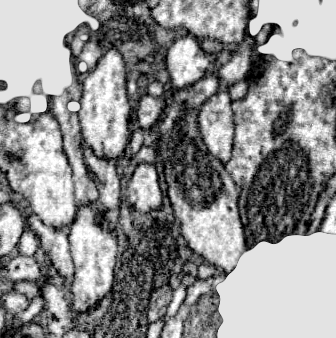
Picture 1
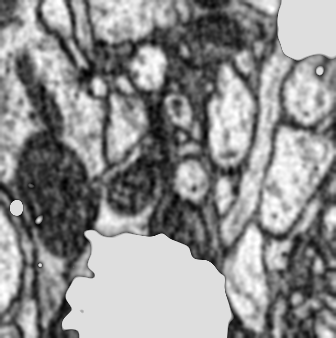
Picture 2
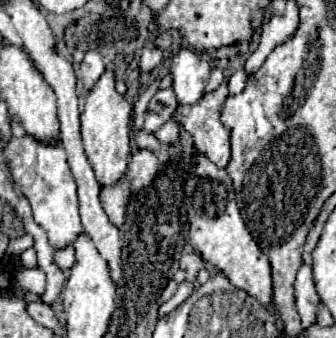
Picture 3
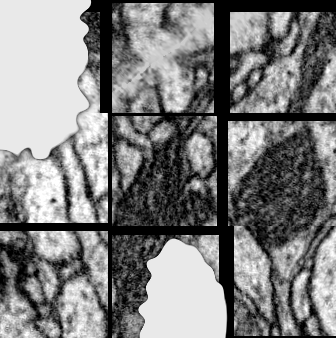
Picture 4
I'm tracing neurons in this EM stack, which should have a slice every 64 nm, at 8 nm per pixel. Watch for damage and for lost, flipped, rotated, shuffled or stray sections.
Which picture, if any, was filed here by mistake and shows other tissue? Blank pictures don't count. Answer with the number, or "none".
none

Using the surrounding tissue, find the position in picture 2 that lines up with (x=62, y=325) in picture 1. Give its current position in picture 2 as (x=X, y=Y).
(x=273, y=325)

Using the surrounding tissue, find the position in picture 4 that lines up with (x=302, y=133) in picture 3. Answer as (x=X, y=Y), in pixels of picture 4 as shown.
(x=297, y=150)

